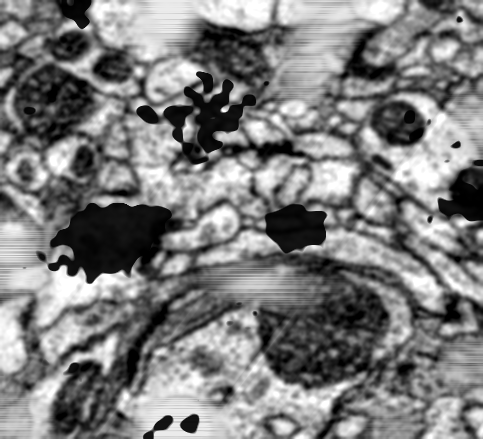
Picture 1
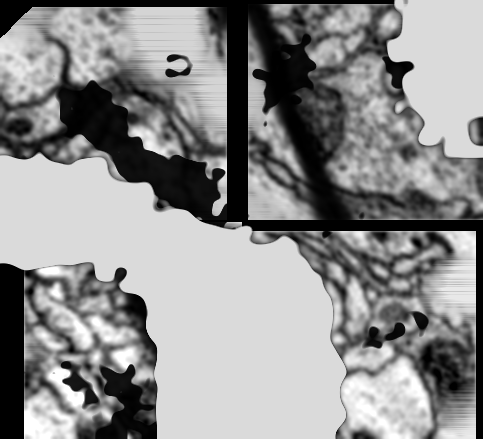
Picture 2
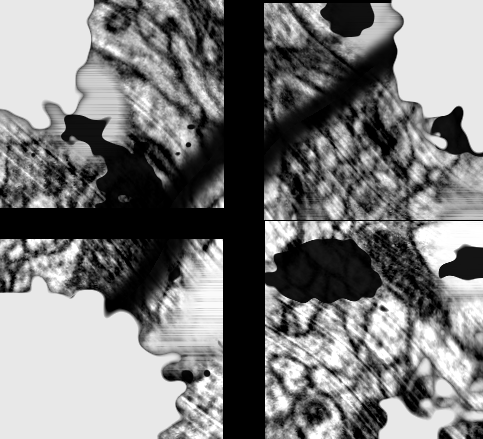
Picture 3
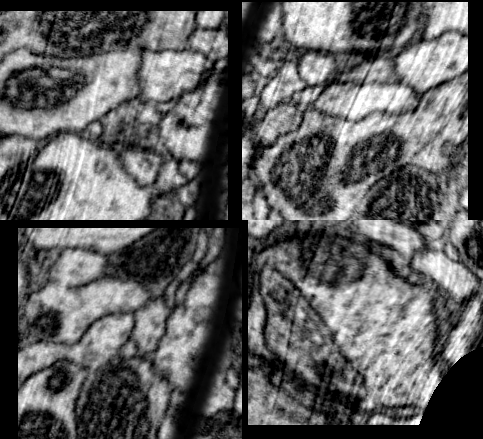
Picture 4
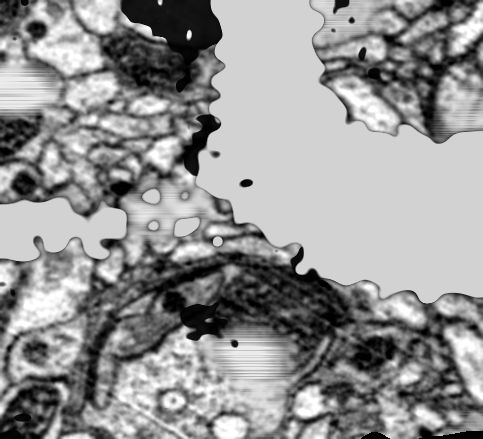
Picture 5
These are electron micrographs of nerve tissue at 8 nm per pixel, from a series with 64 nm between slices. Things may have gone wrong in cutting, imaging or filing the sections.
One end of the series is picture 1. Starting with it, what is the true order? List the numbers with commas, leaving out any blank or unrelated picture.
1, 3, 5, 2, 4

